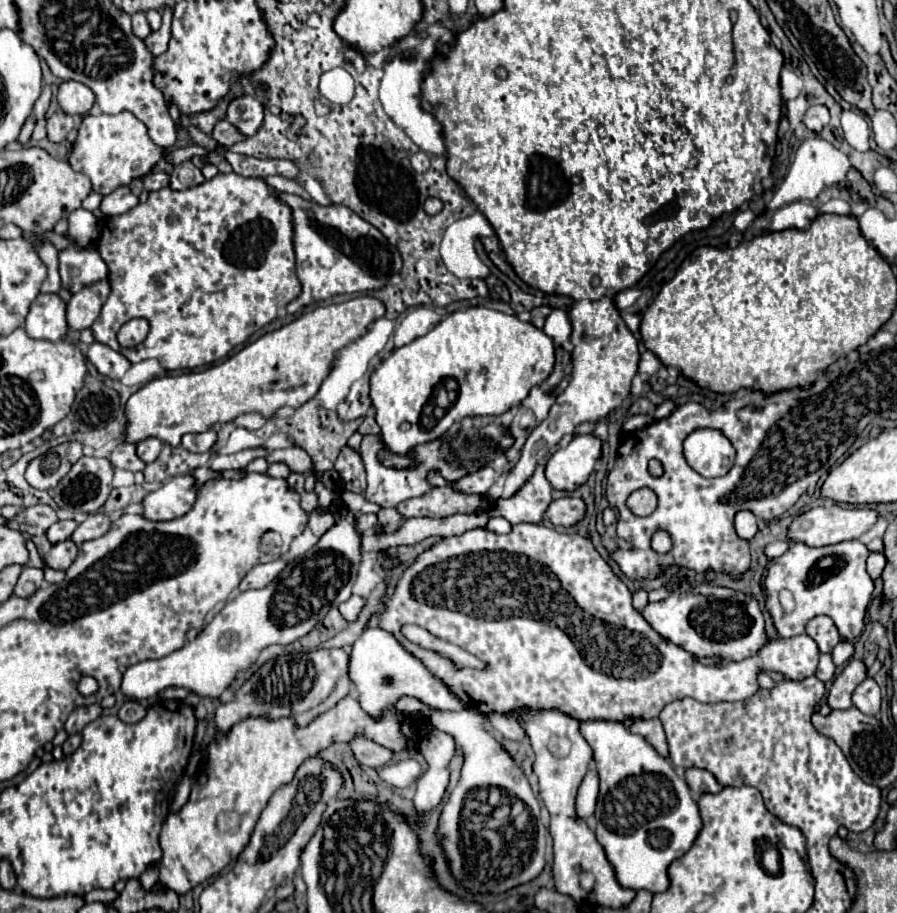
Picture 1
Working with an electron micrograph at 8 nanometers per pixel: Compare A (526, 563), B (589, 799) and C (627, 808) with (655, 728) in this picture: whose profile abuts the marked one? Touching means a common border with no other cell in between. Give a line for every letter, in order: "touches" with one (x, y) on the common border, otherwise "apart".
A: touches (647, 718)
B: apart
C: touches (647, 742)

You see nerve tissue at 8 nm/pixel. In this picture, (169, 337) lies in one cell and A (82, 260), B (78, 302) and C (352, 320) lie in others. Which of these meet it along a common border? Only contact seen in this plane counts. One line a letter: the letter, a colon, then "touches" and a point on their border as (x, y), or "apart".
A: touches (103, 261)
B: touches (105, 301)
C: touches (212, 363)

